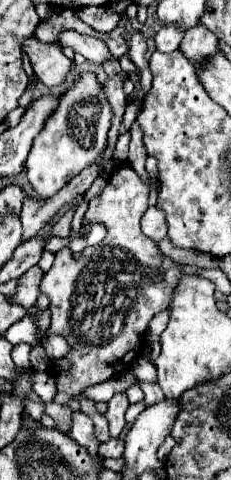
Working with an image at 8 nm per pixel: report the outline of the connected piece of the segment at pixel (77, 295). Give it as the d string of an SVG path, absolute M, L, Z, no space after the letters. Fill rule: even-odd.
M119 165L103 193L89 201L89 209L85 213L83 223L92 223L93 219L107 225L109 235L101 245L85 249L79 259L73 259L71 249L61 249L55 253L53 267L44 274L40 283L40 293L47 295L51 305L51 325L45 333L37 335L63 335L69 345L73 347L73 353L67 355L71 361L71 369L67 375L55 375L59 393L55 397L55 403L65 403L73 395L81 393L85 387L91 387L95 383L103 383L111 379L115 373L129 369L129 365L143 353L145 347L145 331L153 315L167 309L171 303L171 295L175 293L177 283L183 279L183 269L179 263L163 255L153 239L147 239L139 227L139 219L149 207L149 187L139 179L139 175L129 165Z

